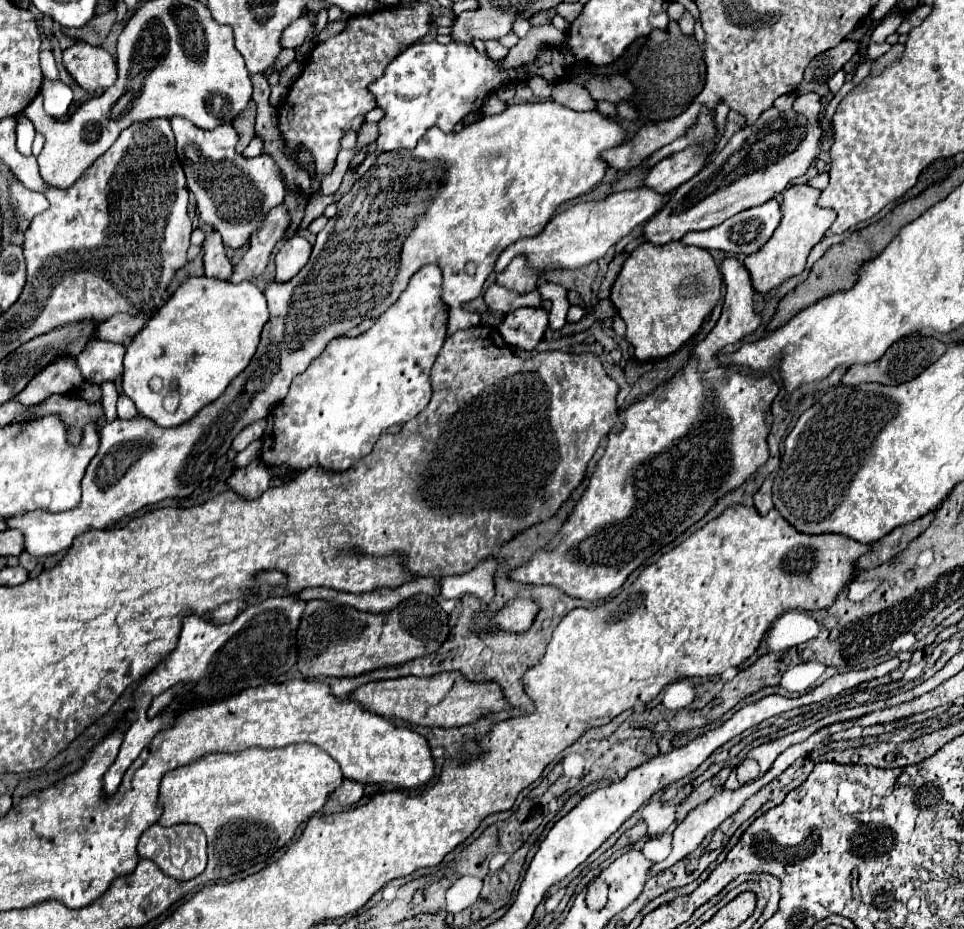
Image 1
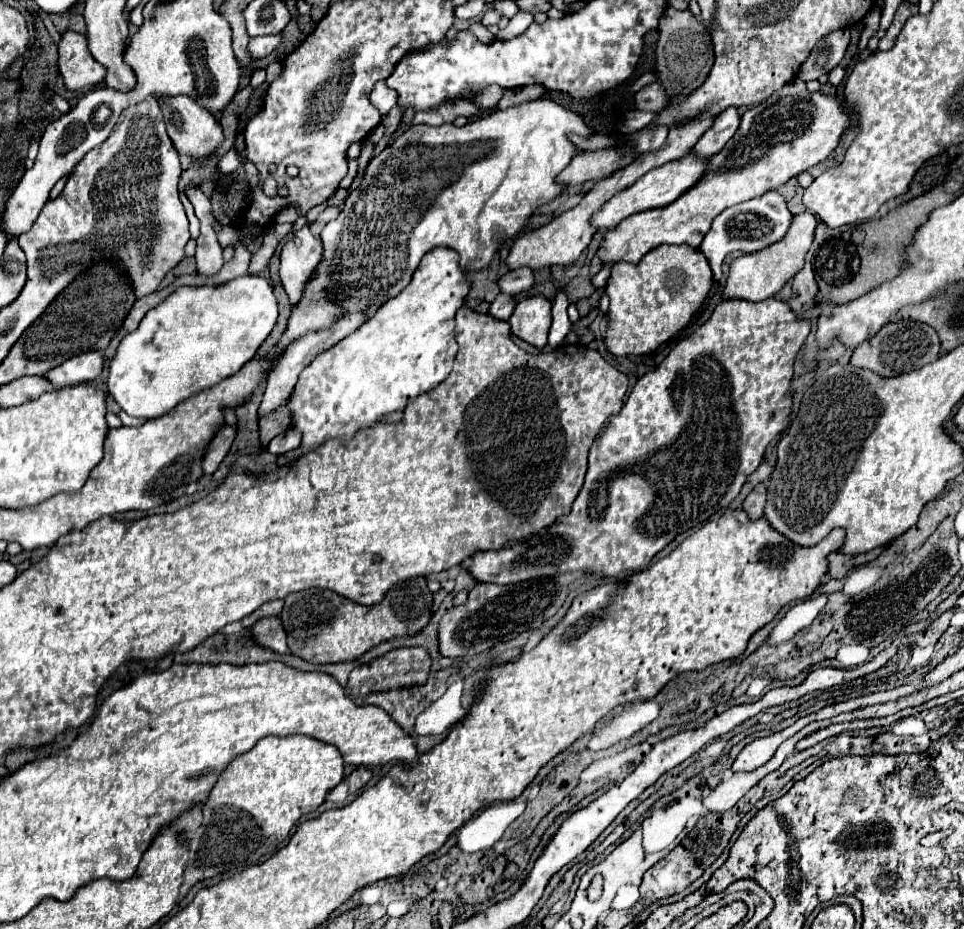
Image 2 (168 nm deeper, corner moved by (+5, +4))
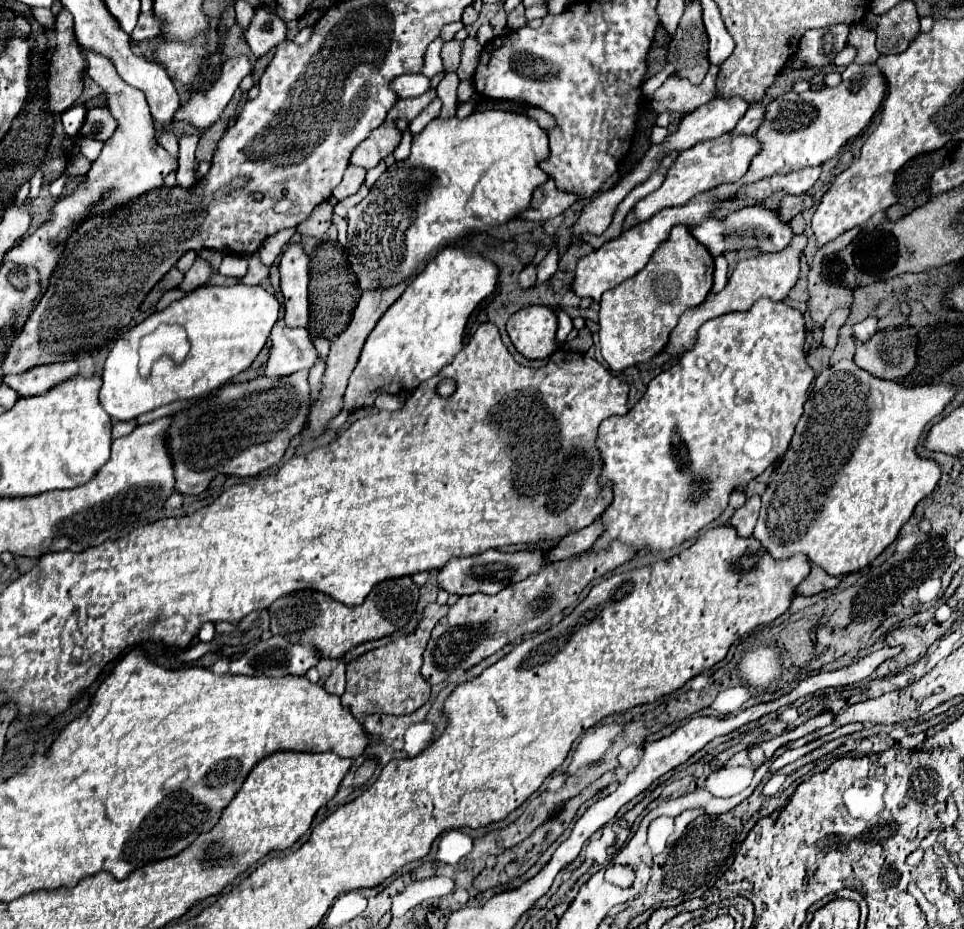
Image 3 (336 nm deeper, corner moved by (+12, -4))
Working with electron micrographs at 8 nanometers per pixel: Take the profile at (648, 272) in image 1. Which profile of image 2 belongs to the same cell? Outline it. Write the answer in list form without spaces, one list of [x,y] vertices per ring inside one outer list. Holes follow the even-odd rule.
[[[659,245],[639,263],[619,261],[611,269],[605,293],[611,299],[607,349],[613,355],[645,355],[685,329],[713,285],[705,255],[689,245]]]

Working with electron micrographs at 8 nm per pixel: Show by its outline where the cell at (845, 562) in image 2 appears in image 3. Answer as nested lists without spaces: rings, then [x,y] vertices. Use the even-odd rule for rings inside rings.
[[[812,565],[810,575],[796,587],[796,593],[798,595],[816,595],[820,591],[830,591],[840,583],[840,579],[842,577],[832,577],[824,569]]]

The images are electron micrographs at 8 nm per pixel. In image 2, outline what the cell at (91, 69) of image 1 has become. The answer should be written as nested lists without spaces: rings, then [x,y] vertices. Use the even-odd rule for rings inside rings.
[[[75,31],[63,33],[59,43],[57,67],[59,67],[59,73],[63,75],[67,89],[71,91],[87,85],[99,85],[107,73],[103,65],[93,59],[87,47],[87,37]]]

